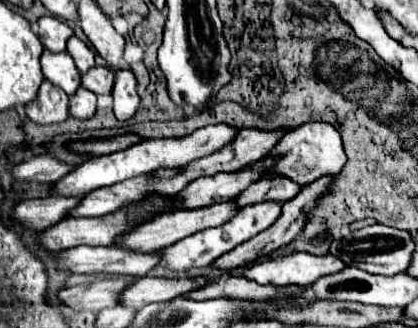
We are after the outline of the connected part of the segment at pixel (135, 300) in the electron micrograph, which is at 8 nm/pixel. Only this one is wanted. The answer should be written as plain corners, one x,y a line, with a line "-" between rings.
136,277
134,285
130,285
122,297
122,307
142,309
148,303
160,303
160,301
172,301
180,295
186,295
194,289
202,289
202,285
208,285
208,277
186,277
186,279
166,279
166,277

